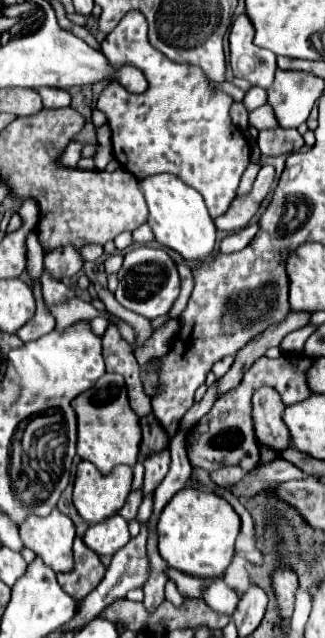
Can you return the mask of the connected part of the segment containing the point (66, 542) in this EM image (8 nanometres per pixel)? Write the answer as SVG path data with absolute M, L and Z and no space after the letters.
M53 509L49 517L27 517L19 525L19 535L23 545L33 549L47 567L53 571L71 571L75 525L59 509Z

